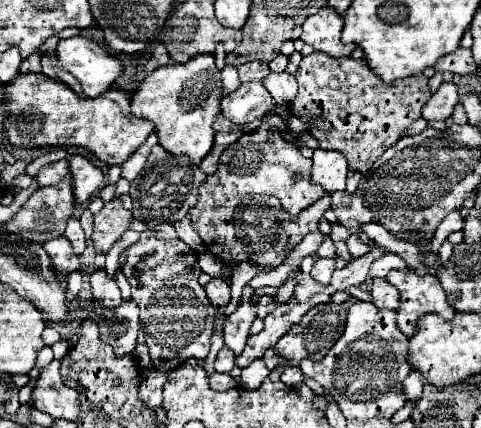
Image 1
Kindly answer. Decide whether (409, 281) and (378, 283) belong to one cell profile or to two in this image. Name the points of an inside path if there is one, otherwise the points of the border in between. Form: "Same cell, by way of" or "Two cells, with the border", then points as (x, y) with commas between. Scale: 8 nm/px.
Two cells, with the border (385, 279), (387, 282), (389, 282), (389, 284), (395, 286), (395, 288), (399, 291), (400, 304), (398, 310), (396, 311)

